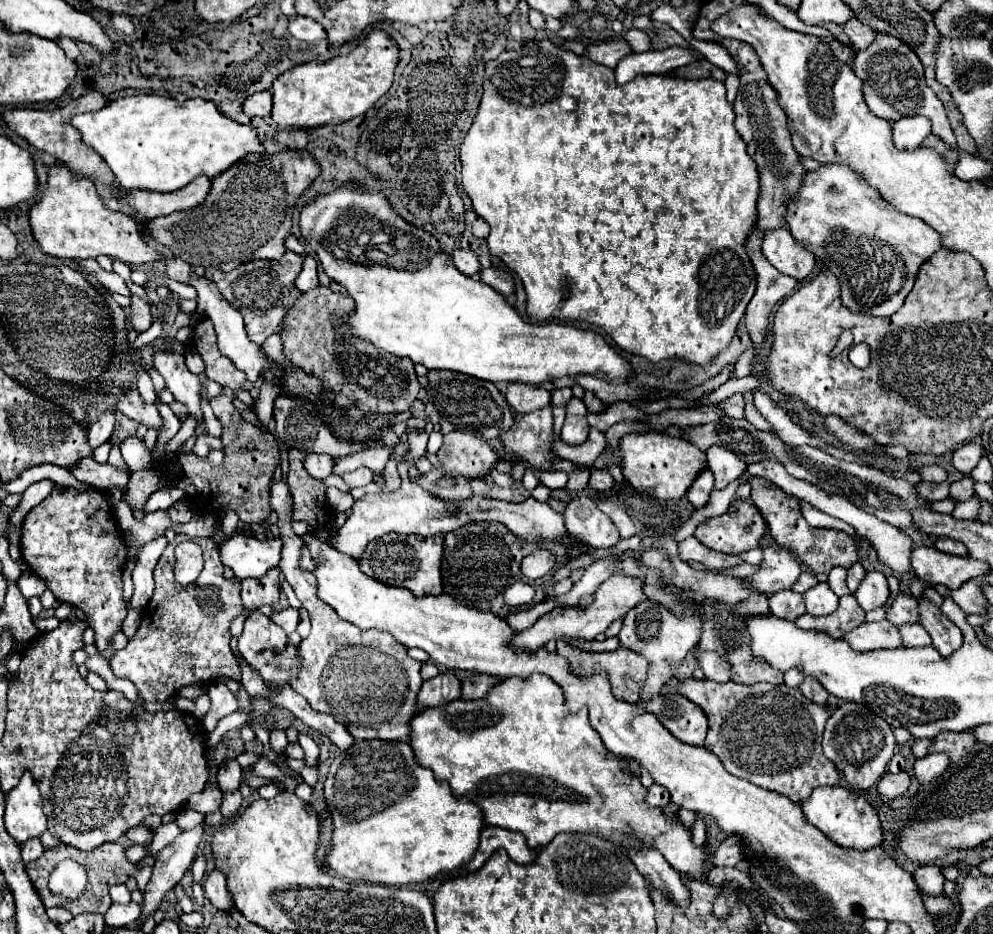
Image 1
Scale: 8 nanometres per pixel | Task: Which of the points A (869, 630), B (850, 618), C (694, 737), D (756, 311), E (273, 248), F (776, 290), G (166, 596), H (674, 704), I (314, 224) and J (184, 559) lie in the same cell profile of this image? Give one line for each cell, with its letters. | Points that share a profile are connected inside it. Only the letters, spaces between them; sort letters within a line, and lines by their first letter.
A
B
C H
D F
E
G
I
J

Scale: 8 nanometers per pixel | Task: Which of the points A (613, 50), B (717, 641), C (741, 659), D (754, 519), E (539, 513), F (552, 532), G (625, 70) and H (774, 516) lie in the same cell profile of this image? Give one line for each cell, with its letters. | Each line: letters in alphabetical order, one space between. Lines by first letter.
A
B C
D
E F
G
H

